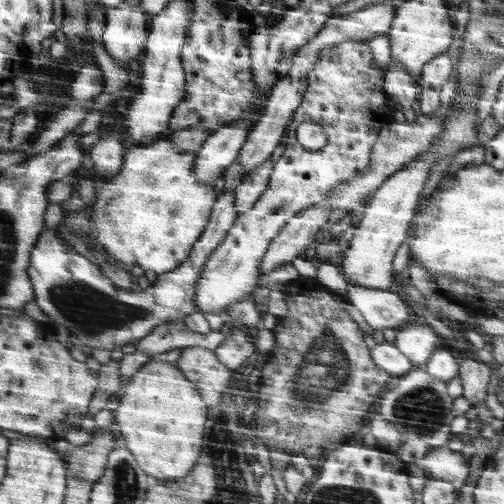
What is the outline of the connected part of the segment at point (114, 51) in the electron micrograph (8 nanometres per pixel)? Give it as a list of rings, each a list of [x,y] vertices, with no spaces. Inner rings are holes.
[[[123,2],[107,13],[104,44],[118,64],[130,70],[134,58],[147,51],[151,35],[151,16],[142,5]]]

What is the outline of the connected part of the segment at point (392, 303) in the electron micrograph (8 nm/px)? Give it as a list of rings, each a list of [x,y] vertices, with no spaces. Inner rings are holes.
[[[347,280],[348,302],[352,303],[373,329],[397,330],[414,319],[406,301],[396,289],[366,288]]]

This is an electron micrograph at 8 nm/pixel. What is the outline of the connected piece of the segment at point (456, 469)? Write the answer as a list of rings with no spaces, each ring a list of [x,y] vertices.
[[[447,446],[436,447],[417,461],[416,466],[426,471],[434,478],[448,480],[454,488],[462,488],[470,476],[469,462],[460,452],[448,450]]]

